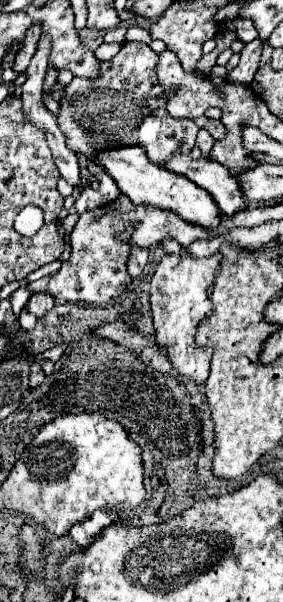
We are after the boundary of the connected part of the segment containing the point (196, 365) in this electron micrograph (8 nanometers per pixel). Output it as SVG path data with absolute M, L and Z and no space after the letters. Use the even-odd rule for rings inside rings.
M181 248L179 254L165 254L151 278L151 314L155 322L157 342L167 348L177 372L185 378L195 380L199 386L203 386L209 376L209 356L213 350L209 346L199 348L195 344L195 334L201 320L211 314L213 304L207 298L207 286L213 284L217 272L221 272L219 252L197 260L195 256L189 256L187 248Z

